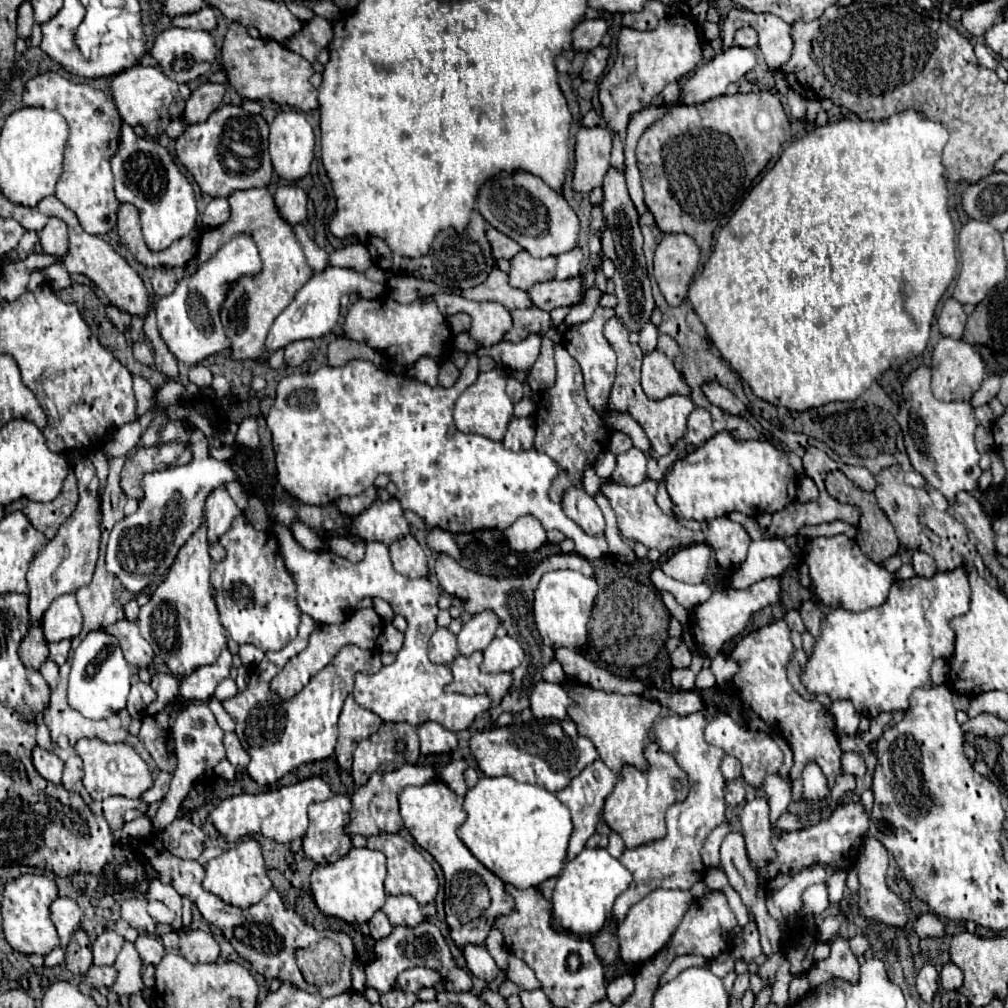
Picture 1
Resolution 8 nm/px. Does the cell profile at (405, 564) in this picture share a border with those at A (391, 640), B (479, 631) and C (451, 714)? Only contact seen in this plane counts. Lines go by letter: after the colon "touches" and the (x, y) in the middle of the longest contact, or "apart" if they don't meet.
A: apart
B: apart
C: touches (399, 572)

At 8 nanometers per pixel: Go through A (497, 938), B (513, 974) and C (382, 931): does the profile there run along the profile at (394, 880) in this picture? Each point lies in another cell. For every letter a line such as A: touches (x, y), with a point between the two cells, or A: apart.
A: apart
B: apart
C: apart

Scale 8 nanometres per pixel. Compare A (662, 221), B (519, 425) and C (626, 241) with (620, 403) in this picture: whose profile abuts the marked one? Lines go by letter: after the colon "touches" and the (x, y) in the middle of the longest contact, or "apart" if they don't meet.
A: apart
B: apart
C: touches (623, 323)

